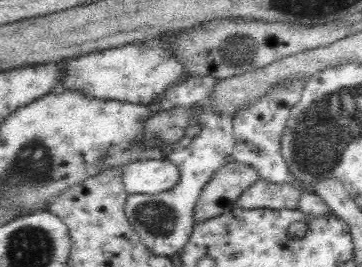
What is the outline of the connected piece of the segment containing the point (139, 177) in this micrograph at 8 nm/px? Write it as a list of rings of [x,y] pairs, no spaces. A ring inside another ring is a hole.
[[[144,159],[127,163],[123,168],[122,181],[128,195],[164,192],[172,189],[180,179],[176,165],[168,160]]]

